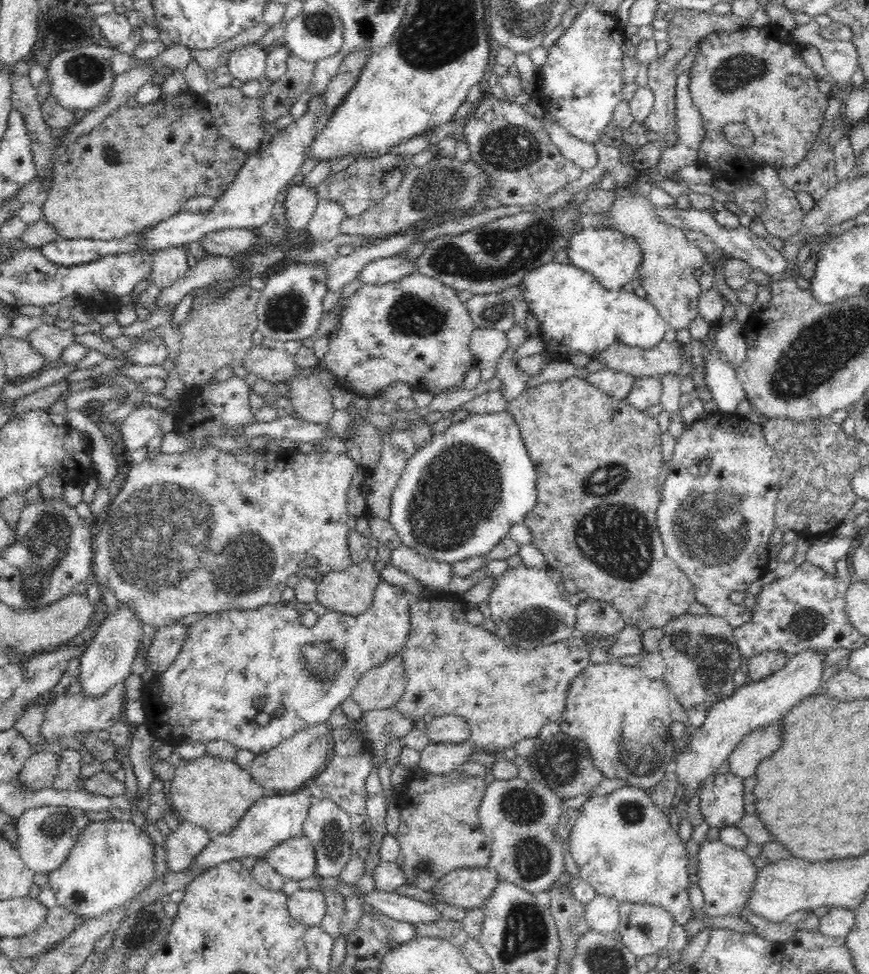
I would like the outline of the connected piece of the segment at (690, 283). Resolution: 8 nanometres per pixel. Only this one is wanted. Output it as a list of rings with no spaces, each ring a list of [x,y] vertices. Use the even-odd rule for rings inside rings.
[[[629,185],[618,187],[616,200],[605,212],[608,213],[610,229],[636,239],[642,251],[637,276],[641,278],[642,288],[646,290],[645,299],[659,310],[668,327],[678,331],[687,328],[690,321],[699,315],[698,298],[702,290],[694,270],[701,267],[710,256],[690,243],[684,230],[660,221],[654,208],[655,204],[650,201],[649,195],[632,196]]]

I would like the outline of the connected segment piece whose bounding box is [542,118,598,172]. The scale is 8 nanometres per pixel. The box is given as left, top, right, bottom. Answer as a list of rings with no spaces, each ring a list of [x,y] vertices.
[[[542,118],[543,127],[551,136],[552,142],[560,149],[560,152],[577,164],[583,172],[589,172],[598,164],[598,153],[593,144],[572,136],[558,123],[550,122]]]

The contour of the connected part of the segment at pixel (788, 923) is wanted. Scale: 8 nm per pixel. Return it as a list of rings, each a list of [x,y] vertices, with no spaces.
[[[744,908],[738,915],[746,923],[749,923],[756,934],[762,938],[775,943],[785,943],[790,936],[798,931],[798,924],[803,922],[810,912],[802,910],[792,914],[786,921],[782,923],[770,923],[752,913],[750,909]]]

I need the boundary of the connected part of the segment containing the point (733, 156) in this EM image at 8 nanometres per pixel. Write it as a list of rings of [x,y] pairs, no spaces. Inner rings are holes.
[[[771,24],[759,29],[747,26],[740,32],[720,31],[706,36],[694,58],[689,73],[689,87],[694,106],[699,108],[705,130],[702,144],[697,154],[698,163],[712,170],[724,180],[750,178],[754,164],[766,164],[782,168],[794,168],[812,149],[819,128],[825,123],[825,112],[830,94],[818,91],[818,77],[802,58],[802,45],[796,44],[791,34]],[[794,74],[802,79],[801,86],[788,87],[786,78]],[[734,122],[744,123],[755,134],[756,142],[752,148],[734,146],[726,141],[724,126]]]

